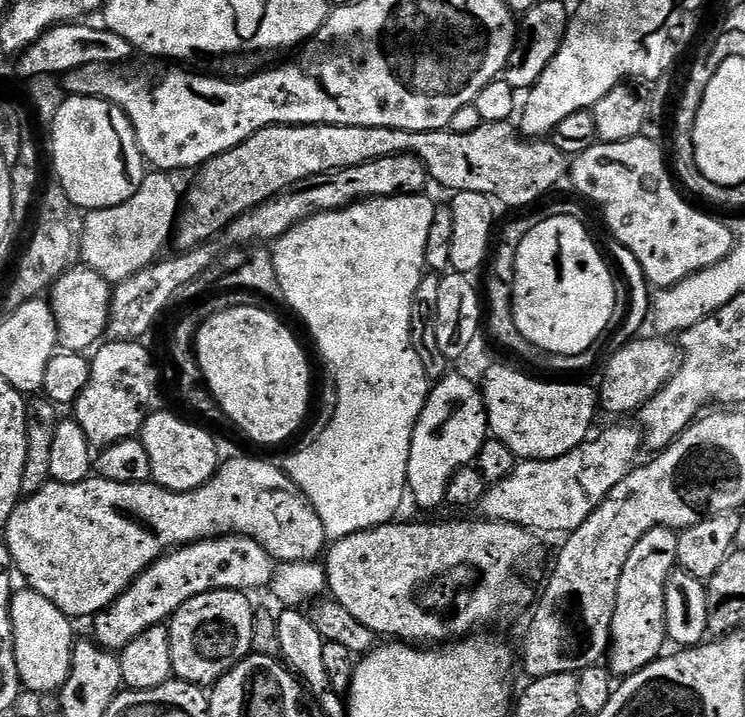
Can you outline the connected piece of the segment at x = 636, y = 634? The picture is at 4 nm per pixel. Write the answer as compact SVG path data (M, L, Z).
M654 527L639 538L634 550L626 558L622 578L618 583L617 605L614 606L611 644L606 653L606 667L613 677L633 676L648 664L653 664L665 651L668 627L666 626L666 582L678 567L678 532L674 528Z

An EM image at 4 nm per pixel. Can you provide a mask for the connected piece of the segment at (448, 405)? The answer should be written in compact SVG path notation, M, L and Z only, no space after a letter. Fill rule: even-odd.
M450 372L442 376L431 387L411 438L410 462L407 464L408 487L411 497L414 496L420 507L430 510L445 503L450 478L457 469L473 463L479 457L481 447L489 434L488 409L485 406L483 389L479 383L477 381L475 383L462 374Z

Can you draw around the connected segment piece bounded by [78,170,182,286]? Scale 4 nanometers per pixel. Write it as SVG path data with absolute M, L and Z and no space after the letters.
M152 170L145 175L144 181L142 182L142 186L139 190L134 194L134 198L130 198L126 202L122 202L118 206L110 206L109 208L97 208L95 210L89 211L87 213L88 216L84 220L84 232L82 228L82 235L78 240L78 252L82 257L83 263L87 265L87 267L92 268L98 273L99 276L103 276L105 280L108 281L109 285L115 286L120 283L121 280L125 280L126 278L130 278L134 274L138 274L143 270L143 268L148 267L149 264L153 263L161 255L160 252L164 248L164 243L171 241L174 236L174 227L178 222L178 213L182 208L182 196L176 193L176 184L172 181L173 177L169 175L167 172L162 172L159 170Z

